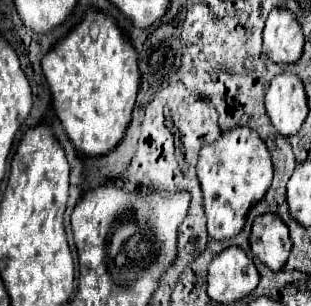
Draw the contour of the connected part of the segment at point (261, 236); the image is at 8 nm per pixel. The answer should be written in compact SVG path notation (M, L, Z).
M264 212L256 216L250 234L250 248L270 270L278 272L290 256L292 242L288 236L288 226L274 212Z

